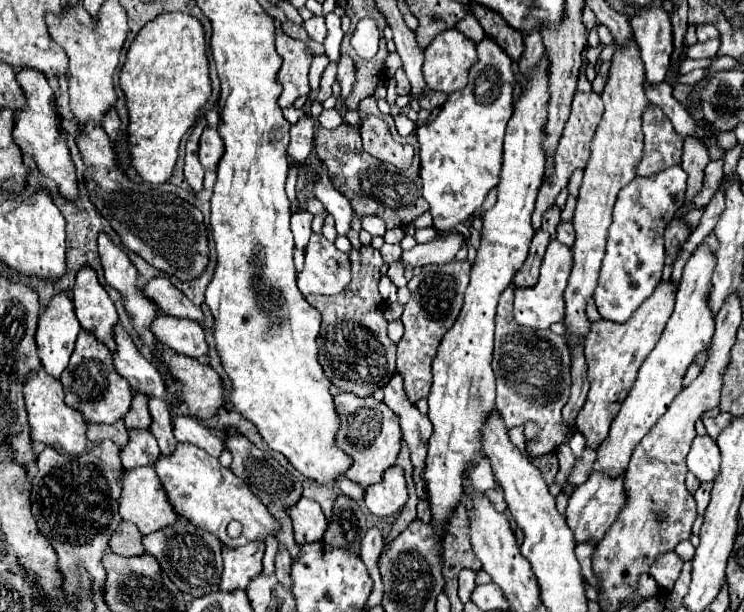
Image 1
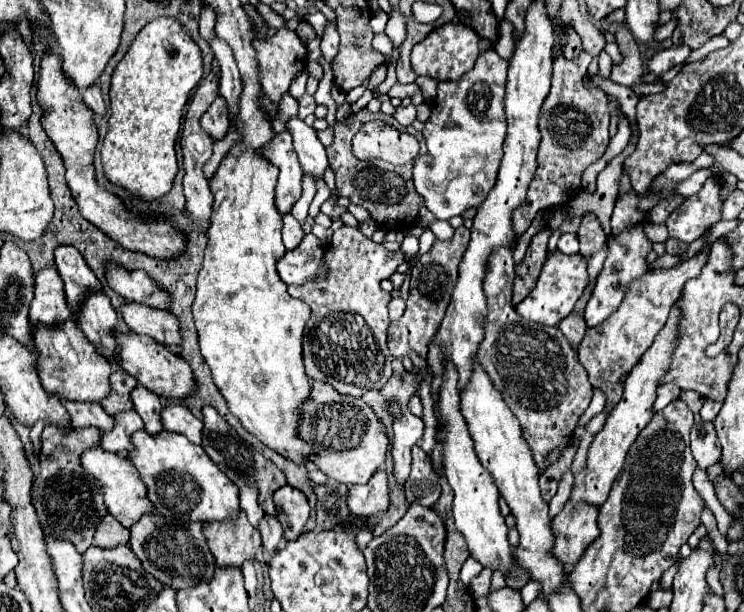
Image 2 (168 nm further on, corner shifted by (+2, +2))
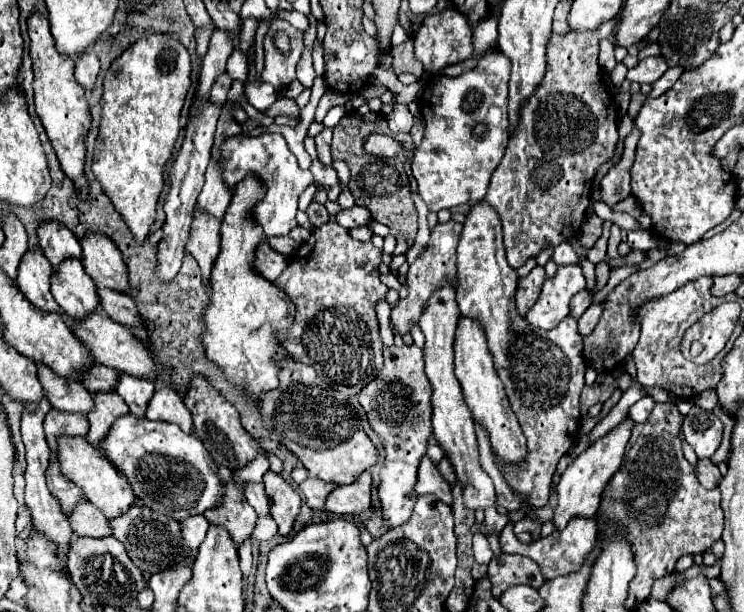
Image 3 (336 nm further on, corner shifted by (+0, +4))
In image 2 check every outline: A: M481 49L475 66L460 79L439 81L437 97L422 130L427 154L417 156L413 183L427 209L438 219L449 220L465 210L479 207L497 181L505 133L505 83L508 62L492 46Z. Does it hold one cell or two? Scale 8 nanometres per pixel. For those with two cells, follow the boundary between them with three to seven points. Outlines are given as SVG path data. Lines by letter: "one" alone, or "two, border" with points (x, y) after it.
A: one

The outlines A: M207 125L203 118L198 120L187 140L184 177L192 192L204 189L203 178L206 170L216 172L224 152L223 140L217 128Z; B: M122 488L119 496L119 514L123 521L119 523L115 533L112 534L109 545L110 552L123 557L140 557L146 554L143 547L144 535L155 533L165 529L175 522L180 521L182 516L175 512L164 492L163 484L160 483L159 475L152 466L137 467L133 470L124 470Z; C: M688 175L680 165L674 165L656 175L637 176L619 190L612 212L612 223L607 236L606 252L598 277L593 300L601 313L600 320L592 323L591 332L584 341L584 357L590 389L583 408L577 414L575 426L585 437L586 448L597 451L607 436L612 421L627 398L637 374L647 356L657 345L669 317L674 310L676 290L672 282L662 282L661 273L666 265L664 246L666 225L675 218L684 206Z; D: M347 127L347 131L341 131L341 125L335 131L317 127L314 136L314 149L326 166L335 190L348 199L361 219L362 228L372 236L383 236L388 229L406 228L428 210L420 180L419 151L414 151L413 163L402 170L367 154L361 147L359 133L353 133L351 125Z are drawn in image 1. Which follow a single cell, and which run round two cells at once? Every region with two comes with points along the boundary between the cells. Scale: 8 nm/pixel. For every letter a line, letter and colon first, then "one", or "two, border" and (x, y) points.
A: two, border (206, 125), (200, 134), (197, 149), (198, 161), (205, 170)
B: two, border (123, 521), (131, 522), (143, 535)
C: two, border (662, 282), (629, 318), (623, 322), (601, 318)
D: two, border (361, 220), (365, 216), (378, 216), (387, 229)

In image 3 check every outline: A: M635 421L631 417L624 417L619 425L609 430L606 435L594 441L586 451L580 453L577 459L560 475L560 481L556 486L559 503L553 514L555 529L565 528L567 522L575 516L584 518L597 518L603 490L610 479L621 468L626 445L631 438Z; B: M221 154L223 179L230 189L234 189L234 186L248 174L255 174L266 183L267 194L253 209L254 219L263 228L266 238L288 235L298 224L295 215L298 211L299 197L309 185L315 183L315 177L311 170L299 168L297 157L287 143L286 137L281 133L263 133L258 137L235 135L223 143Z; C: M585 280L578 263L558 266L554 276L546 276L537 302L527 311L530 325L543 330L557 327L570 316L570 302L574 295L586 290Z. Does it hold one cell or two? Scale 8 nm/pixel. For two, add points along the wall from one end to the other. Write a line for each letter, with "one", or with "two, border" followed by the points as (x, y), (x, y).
A: one
B: one
C: one

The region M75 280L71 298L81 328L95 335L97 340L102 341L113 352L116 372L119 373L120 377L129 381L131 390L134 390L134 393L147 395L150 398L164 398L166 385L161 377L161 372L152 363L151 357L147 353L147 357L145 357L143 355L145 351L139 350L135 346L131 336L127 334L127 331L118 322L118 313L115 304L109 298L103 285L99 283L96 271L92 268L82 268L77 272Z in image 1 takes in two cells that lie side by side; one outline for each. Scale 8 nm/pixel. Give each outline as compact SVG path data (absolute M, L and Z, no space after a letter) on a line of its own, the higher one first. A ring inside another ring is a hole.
M92 268L80 269L75 280L71 298L81 328L95 335L97 340L102 341L114 353L114 330L118 323L115 304Z
M120 322L117 323L114 332L116 351L113 353L113 361L119 376L129 381L134 393L150 398L164 398L166 385L151 357L147 353L145 357L145 351L135 346Z

